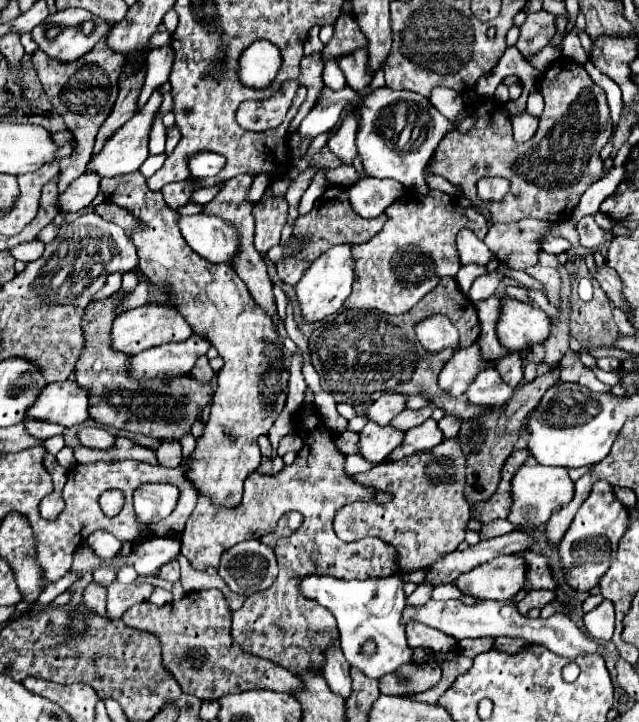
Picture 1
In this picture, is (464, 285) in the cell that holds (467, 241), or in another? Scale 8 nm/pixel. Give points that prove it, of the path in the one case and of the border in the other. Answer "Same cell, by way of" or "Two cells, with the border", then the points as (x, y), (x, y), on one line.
Two cells, with the border (461, 266), (476, 264), (478, 266), (482, 266), (482, 268), (487, 268)

